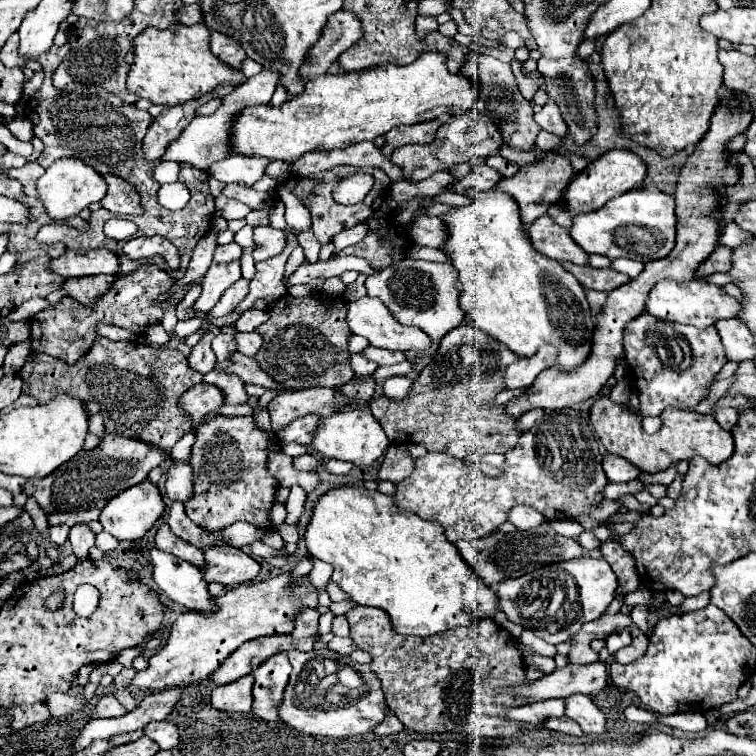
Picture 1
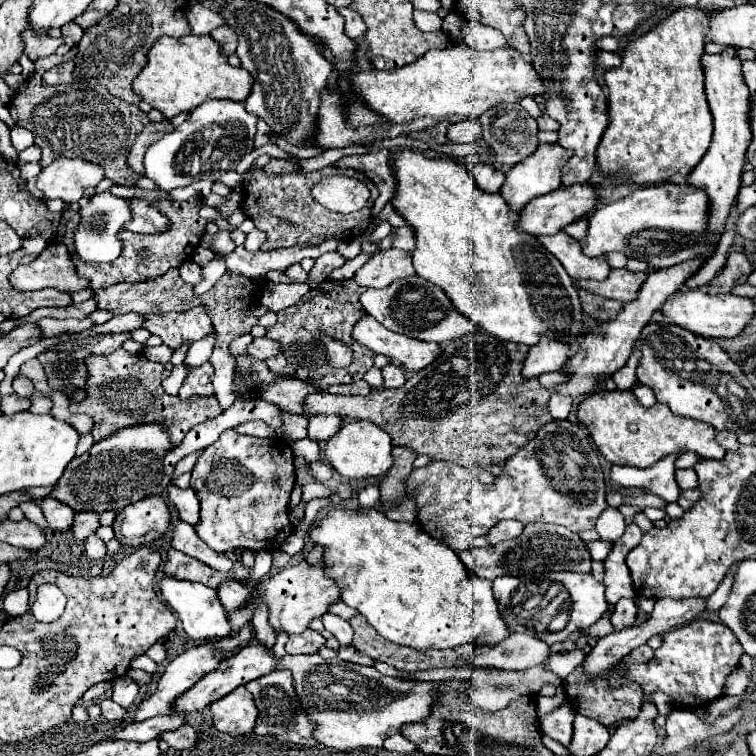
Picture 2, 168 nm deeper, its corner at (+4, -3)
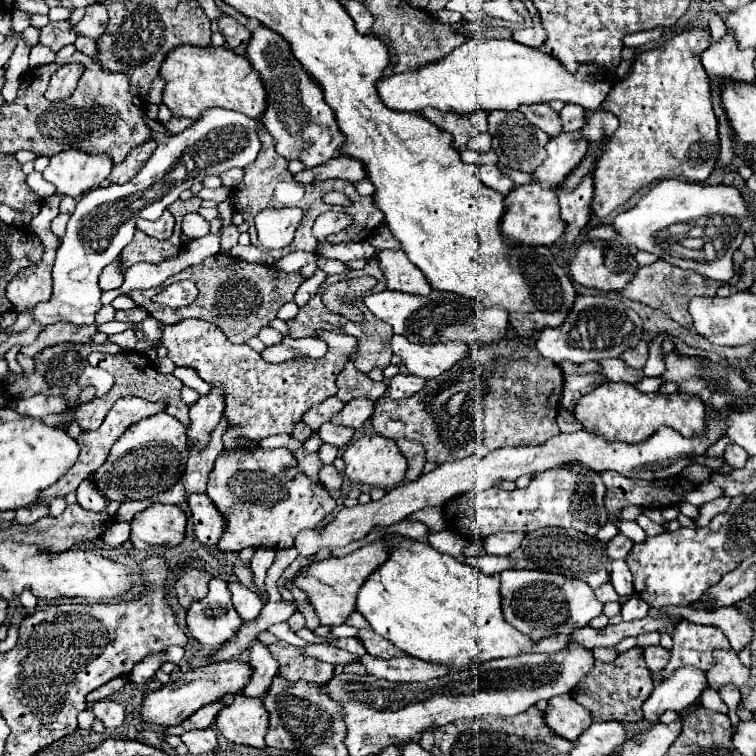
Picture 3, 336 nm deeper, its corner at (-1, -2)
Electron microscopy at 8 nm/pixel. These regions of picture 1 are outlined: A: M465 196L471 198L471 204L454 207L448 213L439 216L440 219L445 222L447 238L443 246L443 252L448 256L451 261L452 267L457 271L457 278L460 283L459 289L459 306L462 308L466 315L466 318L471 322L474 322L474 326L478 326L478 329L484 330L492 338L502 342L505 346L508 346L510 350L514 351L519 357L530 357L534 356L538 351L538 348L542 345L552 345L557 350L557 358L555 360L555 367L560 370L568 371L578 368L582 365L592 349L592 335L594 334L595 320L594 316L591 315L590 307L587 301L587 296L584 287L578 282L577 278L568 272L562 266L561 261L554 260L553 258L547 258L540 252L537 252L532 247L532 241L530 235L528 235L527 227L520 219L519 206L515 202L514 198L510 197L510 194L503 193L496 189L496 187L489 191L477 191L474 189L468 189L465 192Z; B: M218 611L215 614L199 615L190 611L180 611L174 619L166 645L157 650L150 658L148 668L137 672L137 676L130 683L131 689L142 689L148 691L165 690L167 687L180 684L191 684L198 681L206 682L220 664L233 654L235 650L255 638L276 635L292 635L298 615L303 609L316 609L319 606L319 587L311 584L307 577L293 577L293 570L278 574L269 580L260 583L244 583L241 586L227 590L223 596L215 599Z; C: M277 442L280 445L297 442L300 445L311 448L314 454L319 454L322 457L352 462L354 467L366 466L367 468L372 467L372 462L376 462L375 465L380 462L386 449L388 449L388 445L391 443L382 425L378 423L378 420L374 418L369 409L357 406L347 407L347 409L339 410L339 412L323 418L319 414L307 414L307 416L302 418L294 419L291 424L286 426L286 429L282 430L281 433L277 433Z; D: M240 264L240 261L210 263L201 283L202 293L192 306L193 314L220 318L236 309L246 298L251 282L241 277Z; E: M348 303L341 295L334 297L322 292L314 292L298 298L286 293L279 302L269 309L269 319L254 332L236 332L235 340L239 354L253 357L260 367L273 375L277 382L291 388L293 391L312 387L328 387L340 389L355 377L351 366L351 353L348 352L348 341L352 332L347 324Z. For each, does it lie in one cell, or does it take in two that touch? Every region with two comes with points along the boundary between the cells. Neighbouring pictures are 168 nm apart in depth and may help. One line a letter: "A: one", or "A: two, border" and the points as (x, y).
A: one
B: one
C: two, border (322, 418), (312, 437), (311, 447)
D: two, border (240, 276), (217, 300), (208, 314)
E: two, border (255, 331), (261, 335), (264, 343), (253, 357)

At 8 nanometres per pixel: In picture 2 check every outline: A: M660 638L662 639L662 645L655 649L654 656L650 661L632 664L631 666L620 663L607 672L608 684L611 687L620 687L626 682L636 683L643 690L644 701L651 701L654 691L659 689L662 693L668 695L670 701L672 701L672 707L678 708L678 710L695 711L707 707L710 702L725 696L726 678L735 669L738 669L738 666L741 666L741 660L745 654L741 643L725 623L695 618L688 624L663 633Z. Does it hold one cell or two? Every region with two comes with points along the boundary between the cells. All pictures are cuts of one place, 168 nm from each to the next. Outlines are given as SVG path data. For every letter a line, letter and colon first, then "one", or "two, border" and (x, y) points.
A: one

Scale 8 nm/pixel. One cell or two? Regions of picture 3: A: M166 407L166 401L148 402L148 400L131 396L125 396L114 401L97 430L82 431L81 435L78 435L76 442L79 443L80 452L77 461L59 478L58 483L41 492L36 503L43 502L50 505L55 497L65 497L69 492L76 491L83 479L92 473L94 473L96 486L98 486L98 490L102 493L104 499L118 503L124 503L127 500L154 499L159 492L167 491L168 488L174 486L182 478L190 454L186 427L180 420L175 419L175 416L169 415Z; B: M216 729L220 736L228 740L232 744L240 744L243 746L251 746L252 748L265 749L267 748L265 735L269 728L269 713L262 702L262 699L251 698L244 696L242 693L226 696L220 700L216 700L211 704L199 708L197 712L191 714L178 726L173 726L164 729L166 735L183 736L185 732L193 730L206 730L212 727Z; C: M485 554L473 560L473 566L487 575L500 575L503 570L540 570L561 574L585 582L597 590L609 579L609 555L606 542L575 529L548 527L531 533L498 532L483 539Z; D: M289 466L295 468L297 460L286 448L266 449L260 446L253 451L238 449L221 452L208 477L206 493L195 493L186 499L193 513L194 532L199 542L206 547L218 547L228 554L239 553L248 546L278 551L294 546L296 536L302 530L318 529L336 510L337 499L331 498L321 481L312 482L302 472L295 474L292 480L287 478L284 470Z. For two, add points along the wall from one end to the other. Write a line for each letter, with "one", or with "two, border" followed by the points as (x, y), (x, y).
A: two, border (165, 411), (163, 410), (135, 421), (112, 444), (106, 459), (94, 472)
B: two, border (231, 698), (215, 716), (213, 725)
C: two, border (525, 533), (518, 546), (511, 553), (506, 555), (490, 555), (485, 553)
D: two, border (206, 492), (206, 495), (214, 503), (225, 520), (225, 527), (219, 537), (218, 546)

